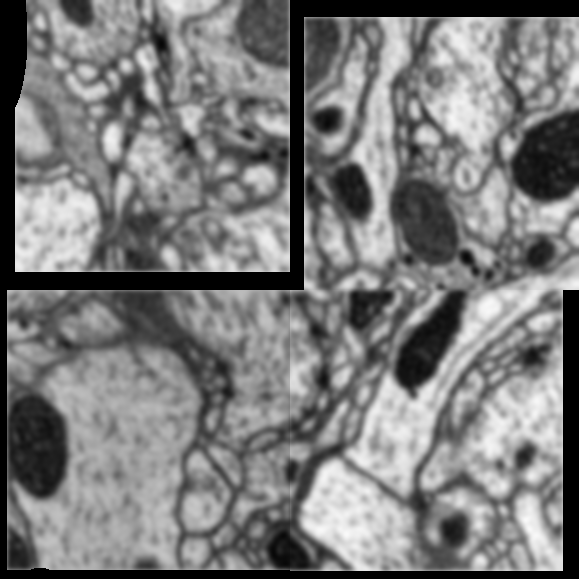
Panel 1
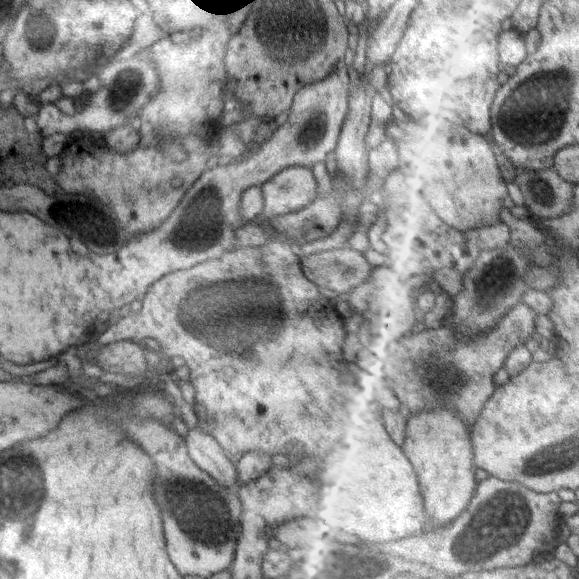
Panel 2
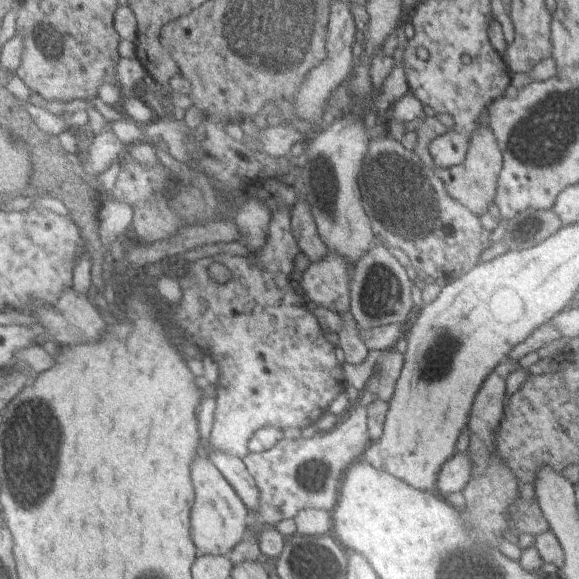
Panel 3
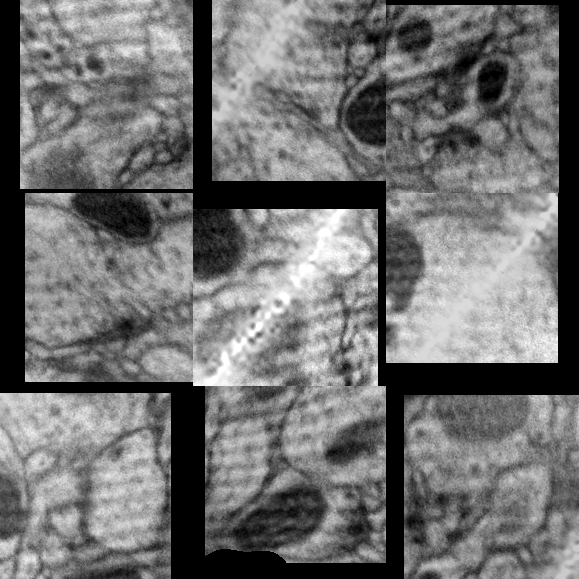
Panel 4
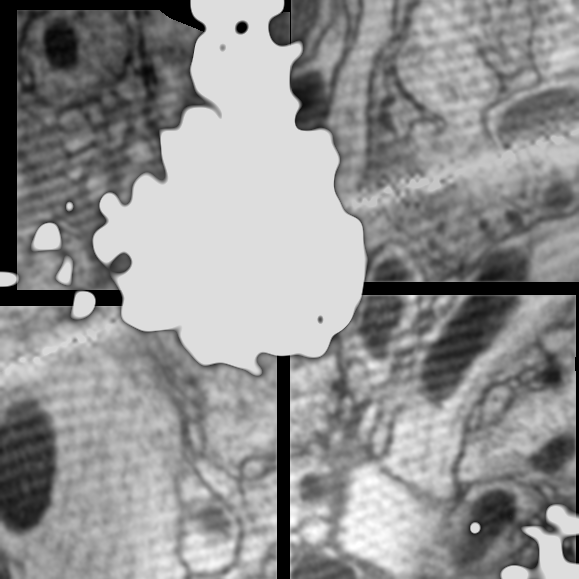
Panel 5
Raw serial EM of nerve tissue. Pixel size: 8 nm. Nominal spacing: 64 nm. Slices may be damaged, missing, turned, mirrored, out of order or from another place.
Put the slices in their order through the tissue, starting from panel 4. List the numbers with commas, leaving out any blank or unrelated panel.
4, 2, 5, 1, 3

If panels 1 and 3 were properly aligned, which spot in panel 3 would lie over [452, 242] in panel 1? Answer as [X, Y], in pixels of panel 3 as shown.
[431, 214]

